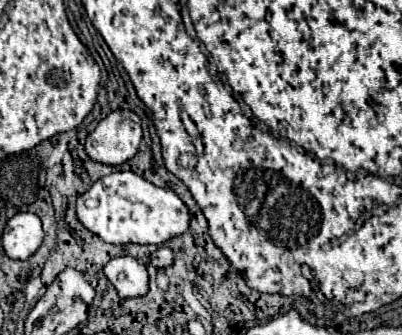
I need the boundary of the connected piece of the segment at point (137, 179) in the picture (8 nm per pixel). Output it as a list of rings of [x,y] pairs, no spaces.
[[[120,170],[96,180],[76,200],[76,216],[92,234],[110,244],[164,244],[188,228],[186,204],[166,188],[158,188],[142,176]]]

